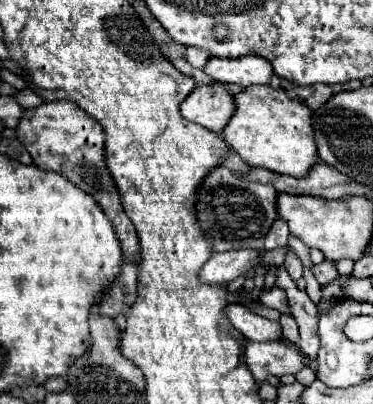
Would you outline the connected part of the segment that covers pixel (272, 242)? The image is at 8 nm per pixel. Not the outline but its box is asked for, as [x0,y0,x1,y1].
[265,219,289,249]

